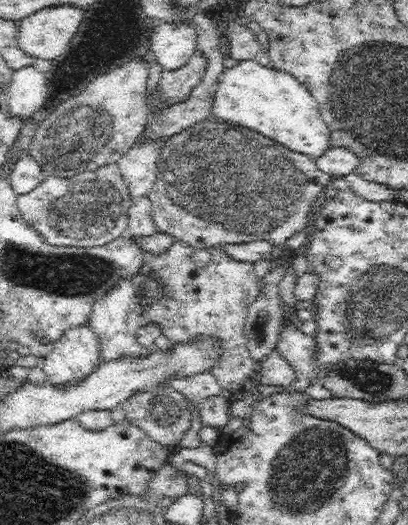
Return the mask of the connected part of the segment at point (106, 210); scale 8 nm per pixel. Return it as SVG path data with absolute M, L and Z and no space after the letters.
M117 162L72 177L47 174L32 191L17 197L24 219L37 228L47 242L76 247L98 247L124 237L128 232L132 202L133 196Z

